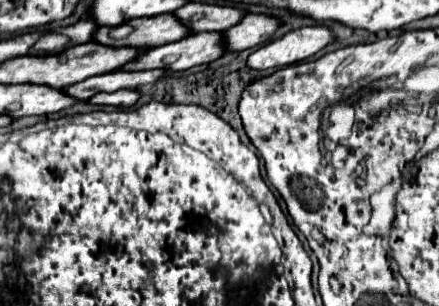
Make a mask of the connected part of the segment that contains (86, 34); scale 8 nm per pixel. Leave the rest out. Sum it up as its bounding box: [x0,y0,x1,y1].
[62,21,98,45]

